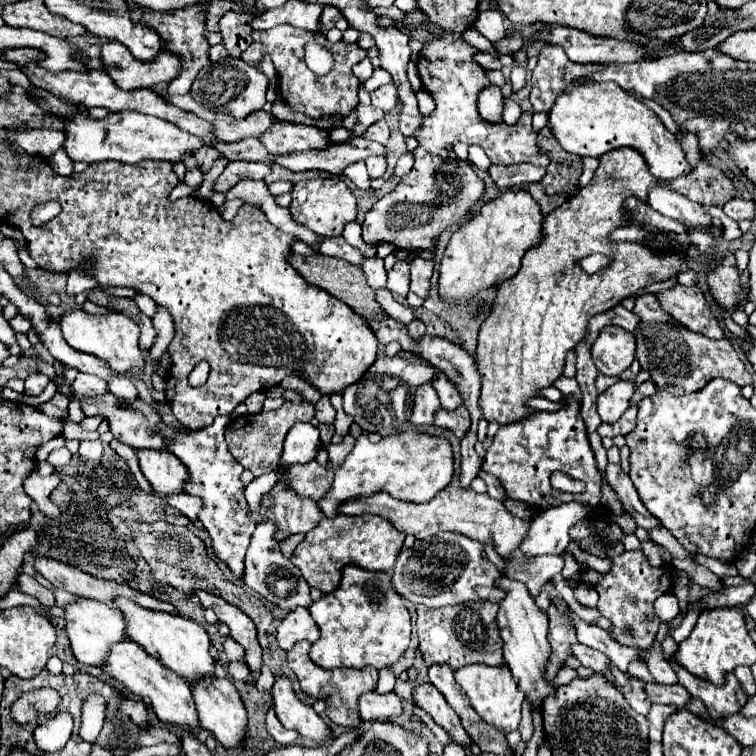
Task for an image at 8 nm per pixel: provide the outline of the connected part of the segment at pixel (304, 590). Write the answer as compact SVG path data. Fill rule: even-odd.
M262 522L256 526L254 534L252 534L252 542L248 546L248 552L246 552L246 560L244 560L244 584L250 586L256 594L260 594L264 600L284 608L284 610L294 610L298 606L304 606L308 608L312 604L312 598L310 598L310 588L304 580L304 576L298 572L298 568L290 562L290 558L286 558L282 554L282 542L276 540L276 534L278 532L278 526L276 522Z

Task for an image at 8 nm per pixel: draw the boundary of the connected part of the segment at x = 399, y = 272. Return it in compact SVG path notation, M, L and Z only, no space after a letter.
M398 260L390 270L388 270L388 290L394 294L406 296L410 290L410 262L408 260Z

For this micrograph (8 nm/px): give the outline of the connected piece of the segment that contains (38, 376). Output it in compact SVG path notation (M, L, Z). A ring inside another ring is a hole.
M34 372L24 382L26 382L26 390L24 392L28 396L38 396L46 388L46 384L50 382L50 378L46 374L42 374L42 372Z

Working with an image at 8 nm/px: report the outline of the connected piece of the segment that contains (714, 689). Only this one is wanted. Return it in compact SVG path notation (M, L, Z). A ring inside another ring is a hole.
M674 656L670 658L670 666L678 676L678 684L684 686L694 698L700 698L712 718L724 718L736 714L738 708L742 708L742 704L746 702L746 694L740 690L740 684L732 672L726 676L724 686L716 686L688 672L674 660Z

